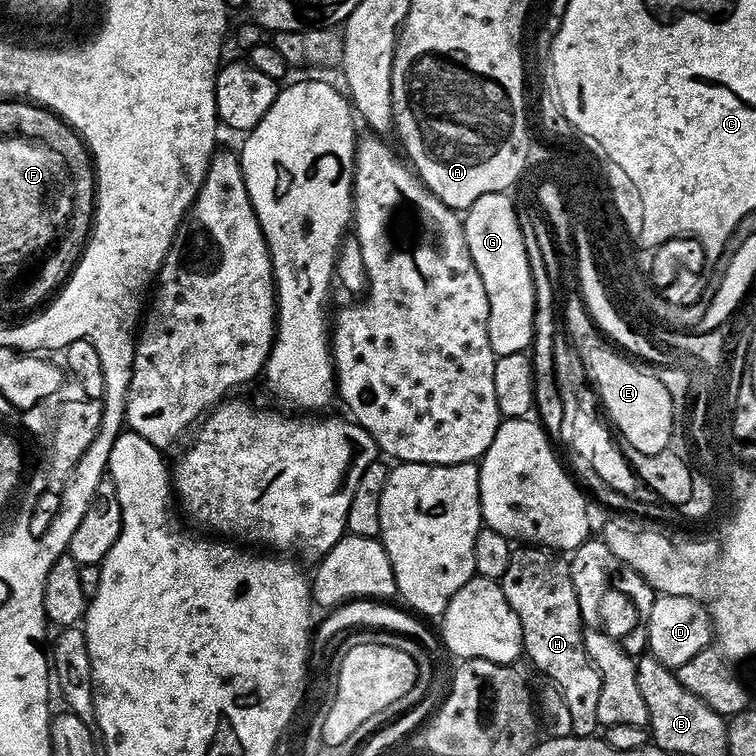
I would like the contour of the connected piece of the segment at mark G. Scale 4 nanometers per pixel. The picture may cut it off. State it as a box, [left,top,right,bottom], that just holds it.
[462,192,536,356]

